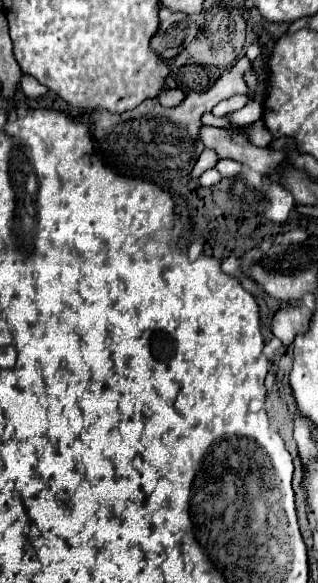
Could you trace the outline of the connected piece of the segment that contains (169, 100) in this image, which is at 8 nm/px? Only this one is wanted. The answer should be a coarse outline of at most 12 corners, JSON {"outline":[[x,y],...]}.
{"outline":[[167,89],[159,101],[167,107],[183,103],[185,93],[181,89]]}

